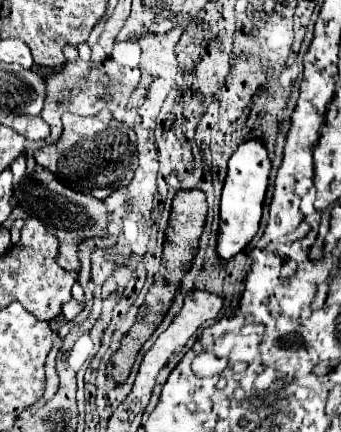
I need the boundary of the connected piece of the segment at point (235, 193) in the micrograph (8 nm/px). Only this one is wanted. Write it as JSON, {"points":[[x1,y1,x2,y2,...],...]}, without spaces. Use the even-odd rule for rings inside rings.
{"points":[[260,140,244,142,232,154,228,162,226,182,222,188,220,230,218,230,218,244,216,244,216,256,222,262,228,262,232,256,242,252,258,232,260,218,262,218,262,202,268,188,268,174,270,174,270,158]]}

